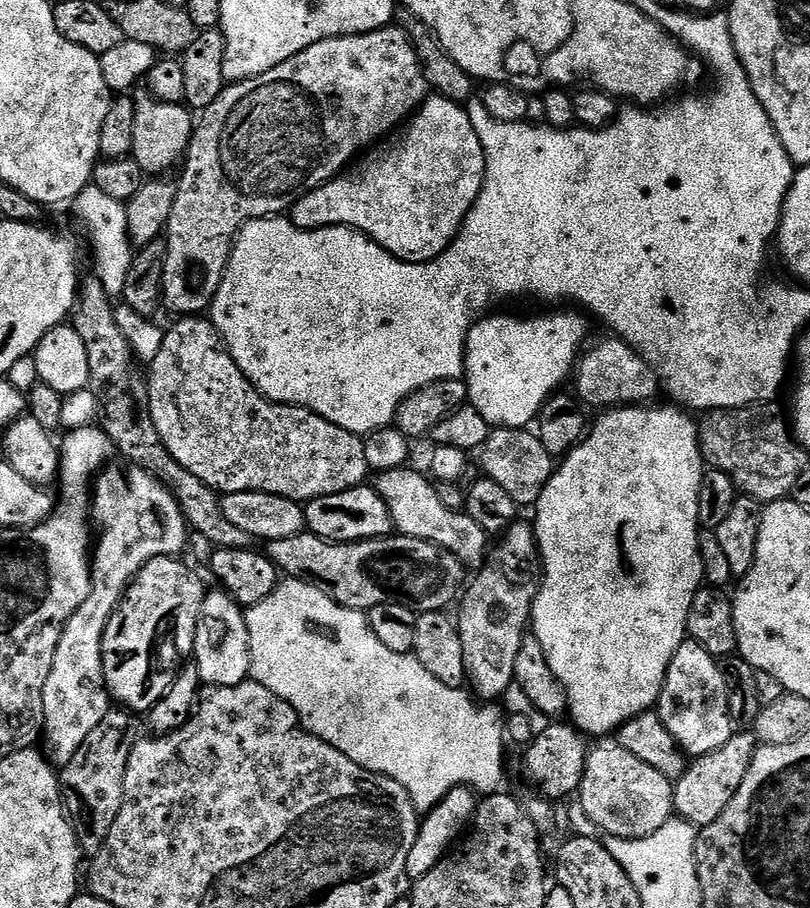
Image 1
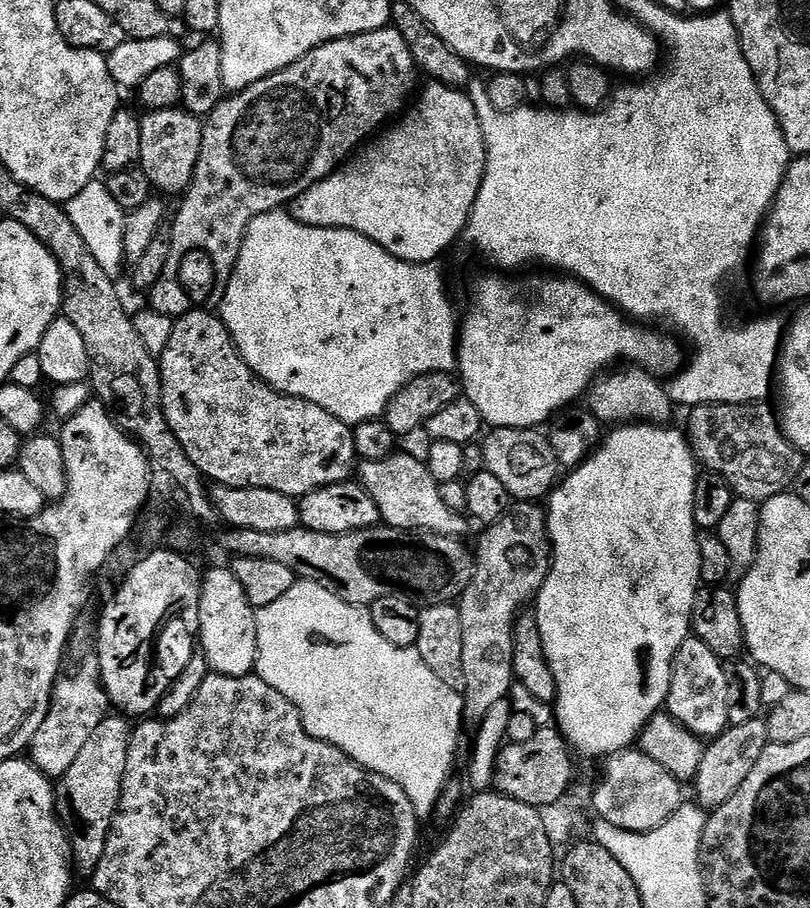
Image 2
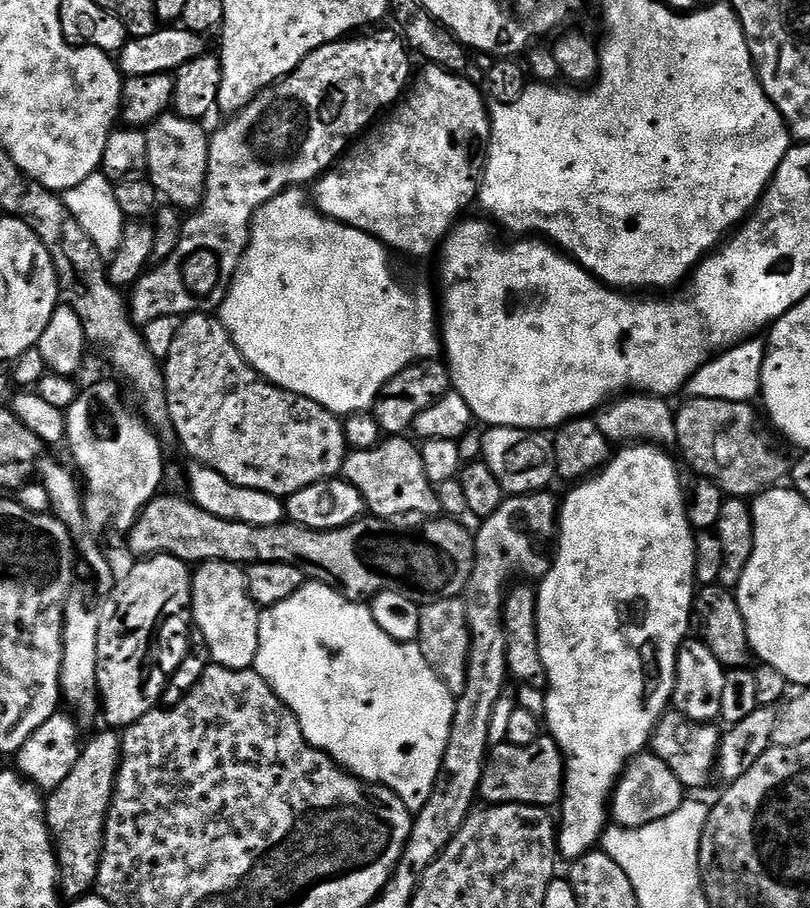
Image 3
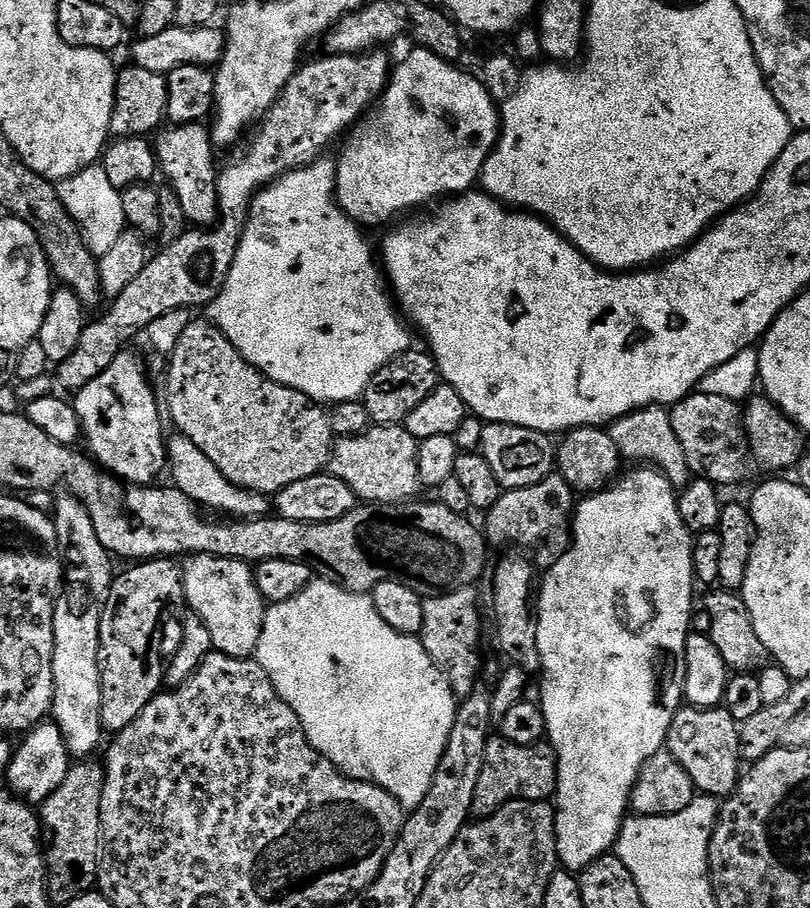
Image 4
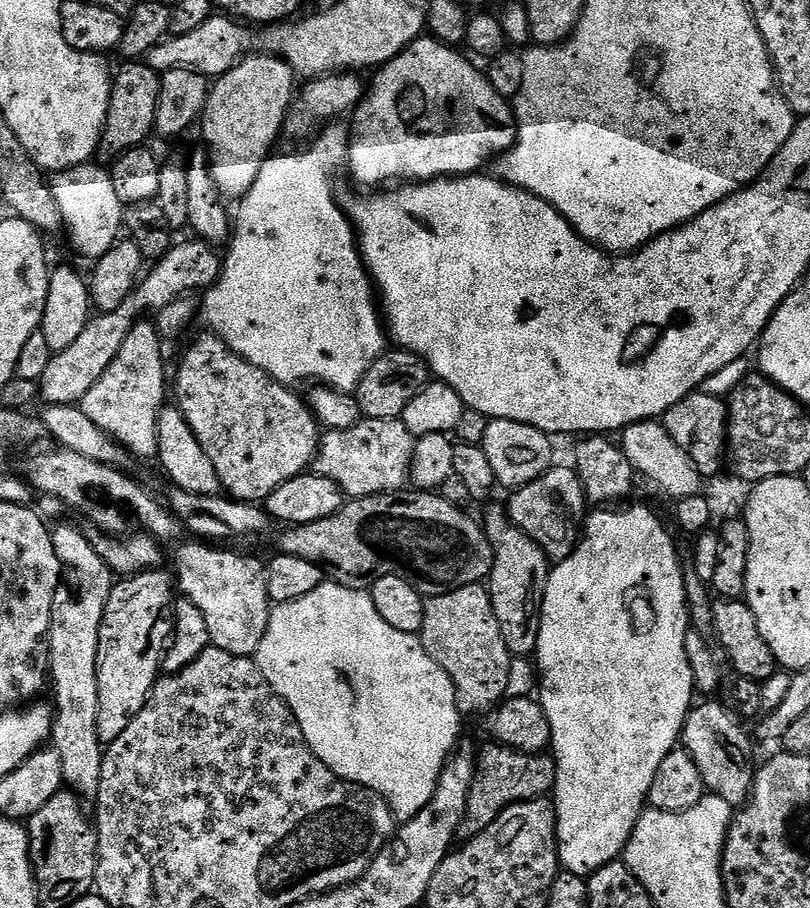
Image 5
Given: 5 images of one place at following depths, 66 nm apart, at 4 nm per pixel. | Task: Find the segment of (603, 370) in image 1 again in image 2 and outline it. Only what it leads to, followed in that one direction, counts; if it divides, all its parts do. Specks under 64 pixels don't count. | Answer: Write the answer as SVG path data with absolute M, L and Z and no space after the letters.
M616 366L593 380L586 393L587 411L591 412L601 425L623 426L628 423L668 422L674 411L668 389L653 373L636 366Z

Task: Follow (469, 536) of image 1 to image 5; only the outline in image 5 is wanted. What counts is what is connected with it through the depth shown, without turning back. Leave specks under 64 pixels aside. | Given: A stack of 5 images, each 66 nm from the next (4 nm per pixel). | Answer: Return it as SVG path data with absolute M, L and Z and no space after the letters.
M361 418L354 426L346 430L328 430L321 435L320 447L310 468L317 476L330 478L348 498L362 496L382 496L385 492L401 491L409 483L412 470L412 452L416 449L416 440L406 430L401 420L369 420Z

